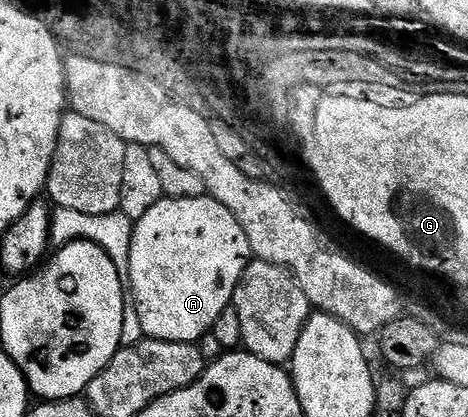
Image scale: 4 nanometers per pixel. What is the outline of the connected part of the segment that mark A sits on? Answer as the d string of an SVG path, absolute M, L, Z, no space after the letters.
M206 195L178 201L174 197L165 197L155 203L155 207L133 226L127 278L131 286L131 303L139 311L139 323L143 323L145 337L155 341L200 342L200 337L212 330L215 319L232 306L233 293L250 260L243 227L239 227L235 215L214 197Z

